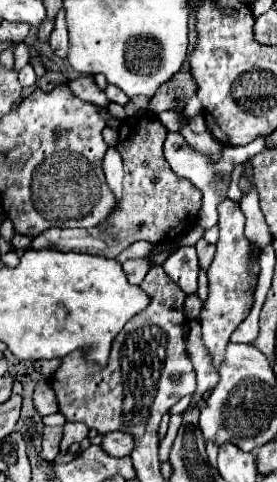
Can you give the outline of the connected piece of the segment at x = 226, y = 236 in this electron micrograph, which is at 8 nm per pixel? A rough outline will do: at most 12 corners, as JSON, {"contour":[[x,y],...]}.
{"contour":[[239,202],[219,210],[209,298],[199,322],[219,372],[248,316],[261,248],[243,234]]}

